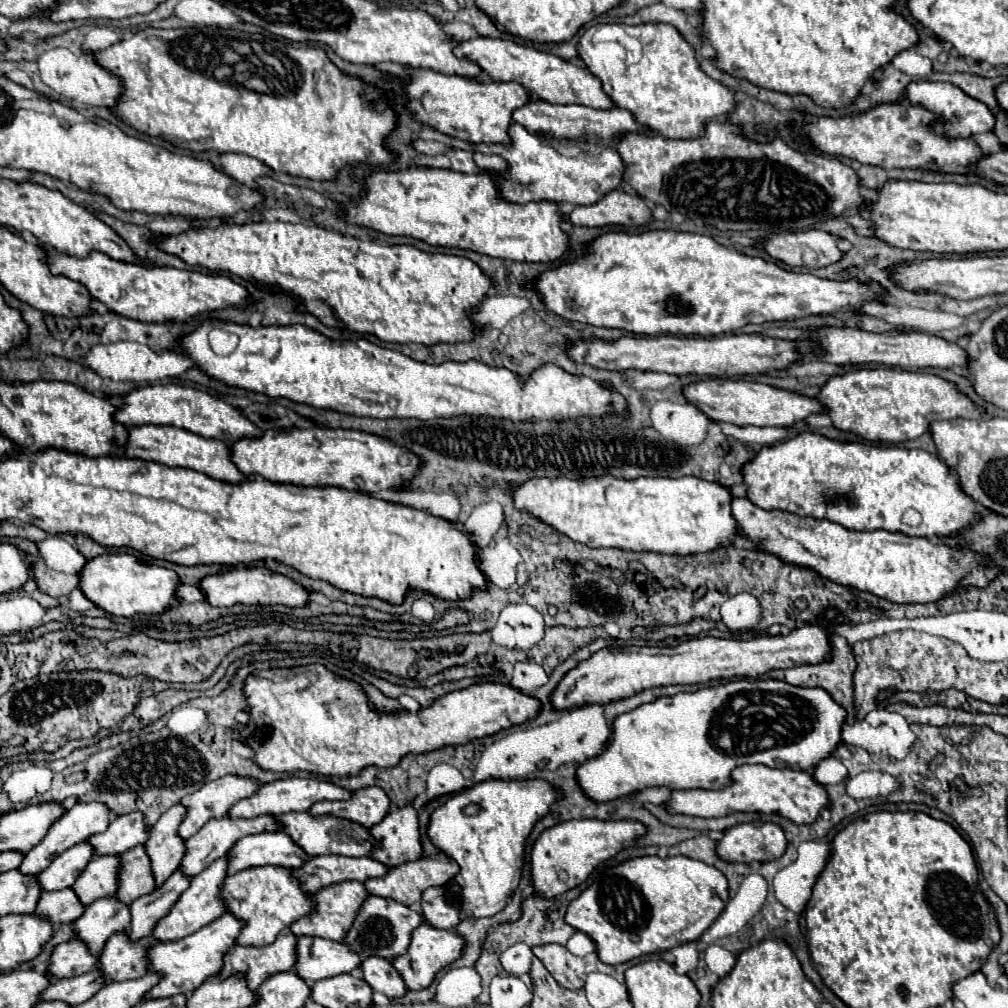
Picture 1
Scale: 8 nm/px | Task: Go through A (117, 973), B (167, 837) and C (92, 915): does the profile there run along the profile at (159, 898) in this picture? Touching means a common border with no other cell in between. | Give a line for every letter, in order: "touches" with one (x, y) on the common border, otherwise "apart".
A: touches (137, 937)
B: touches (169, 877)
C: touches (130, 918)

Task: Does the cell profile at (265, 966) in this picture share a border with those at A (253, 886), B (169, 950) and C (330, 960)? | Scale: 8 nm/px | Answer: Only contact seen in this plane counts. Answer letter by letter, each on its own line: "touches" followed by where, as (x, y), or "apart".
A: touches (258, 945)
B: touches (225, 959)
C: touches (296, 953)

